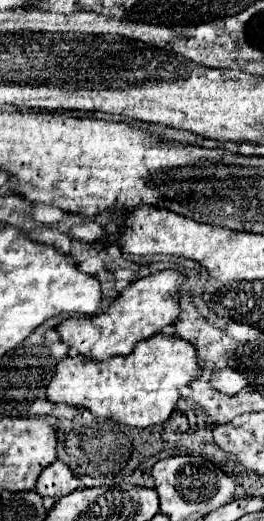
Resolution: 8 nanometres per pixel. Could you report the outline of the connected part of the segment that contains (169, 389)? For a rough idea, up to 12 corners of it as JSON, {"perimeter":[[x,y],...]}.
{"perimeter":[[161,334],[105,362],[67,356],[49,402],[133,428],[163,424],[201,374]]}

